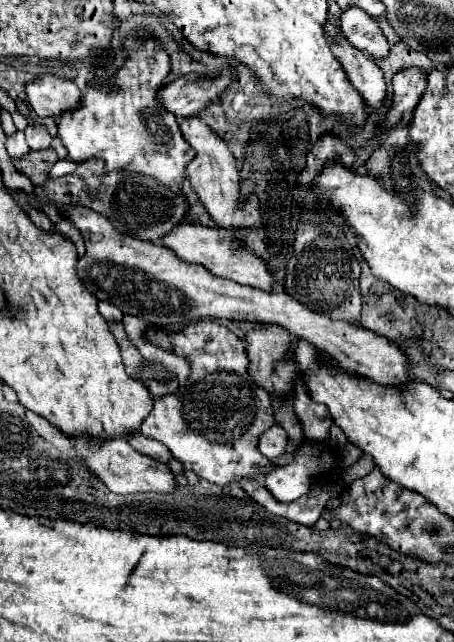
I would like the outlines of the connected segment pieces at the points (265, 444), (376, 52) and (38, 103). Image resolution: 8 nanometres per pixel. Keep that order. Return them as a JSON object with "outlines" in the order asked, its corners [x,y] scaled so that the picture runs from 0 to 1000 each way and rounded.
{"outlines":[[[[604,660],[595,670],[586,670],[577,679],[573,679],[573,704],[604,717],[612,710],[621,710],[630,704],[630,695],[634,695],[634,682],[630,682],[630,673],[626,667],[617,667],[612,660]]],[[[771,9],[753,19],[749,47],[771,69],[780,69],[797,81],[811,81],[819,90],[846,90],[855,84],[855,65],[828,31],[802,22],[802,16],[793,12]]],[[[93,115],[57,128],[57,153],[84,181],[132,181],[176,159],[172,134],[123,115]]]]}

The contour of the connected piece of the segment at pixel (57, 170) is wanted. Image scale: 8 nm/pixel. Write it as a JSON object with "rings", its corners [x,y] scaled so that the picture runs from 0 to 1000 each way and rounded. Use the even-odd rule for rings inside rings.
{"rings":[[[128,249],[115,265],[110,265],[110,277],[123,277],[123,274],[141,274],[141,271],[159,271],[159,265],[167,262],[167,252],[150,252],[145,249]]]}

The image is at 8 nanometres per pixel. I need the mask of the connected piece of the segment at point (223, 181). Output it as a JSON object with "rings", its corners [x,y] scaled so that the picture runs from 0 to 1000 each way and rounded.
{"rings":[[[423,181],[410,184],[396,193],[405,218],[432,234],[432,246],[414,255],[410,271],[419,280],[423,296],[436,302],[441,315],[485,355],[511,355],[511,358],[533,358],[533,361],[555,361],[568,358],[577,349],[577,327],[573,327],[573,312],[555,299],[546,302],[542,315],[529,315],[529,265],[520,255],[520,246],[511,243],[507,231],[498,227],[493,218],[485,218],[441,184]]]}

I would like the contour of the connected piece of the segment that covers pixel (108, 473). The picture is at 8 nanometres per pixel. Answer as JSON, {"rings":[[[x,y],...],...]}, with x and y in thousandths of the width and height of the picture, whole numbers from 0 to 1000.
{"rings":[[[154,682],[154,692],[189,717],[194,729],[251,769],[304,769],[304,766],[379,769],[379,763],[388,763],[388,757],[392,757],[379,732],[366,723],[344,720],[344,717],[335,717],[335,713],[326,713],[326,710],[291,701],[291,695],[282,695],[282,685],[278,682],[251,682],[251,685],[225,688],[216,695],[198,695],[194,692],[194,682]]]}

